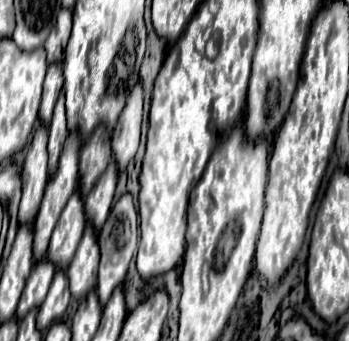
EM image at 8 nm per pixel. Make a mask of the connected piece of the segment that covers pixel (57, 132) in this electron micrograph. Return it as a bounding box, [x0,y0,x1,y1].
[49,96,69,176]

